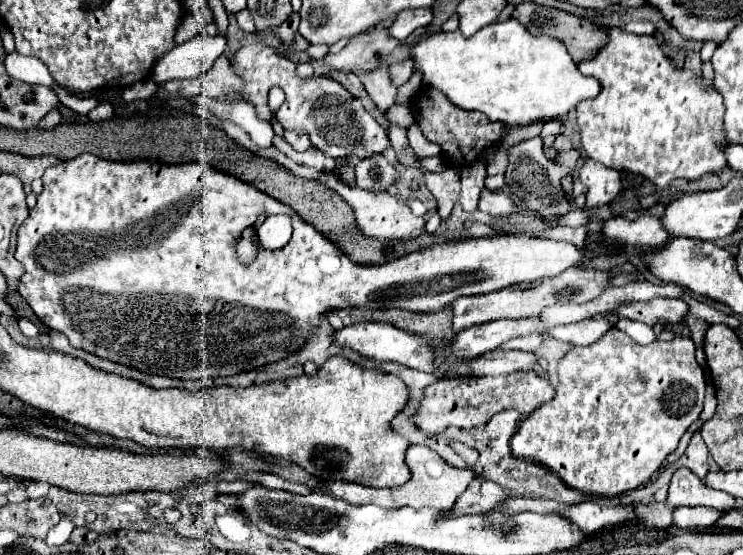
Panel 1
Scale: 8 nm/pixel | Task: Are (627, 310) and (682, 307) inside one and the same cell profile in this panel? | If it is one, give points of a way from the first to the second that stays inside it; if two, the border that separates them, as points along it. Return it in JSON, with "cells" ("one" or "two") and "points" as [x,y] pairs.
{"cells":"one","points":[[636,307]]}

